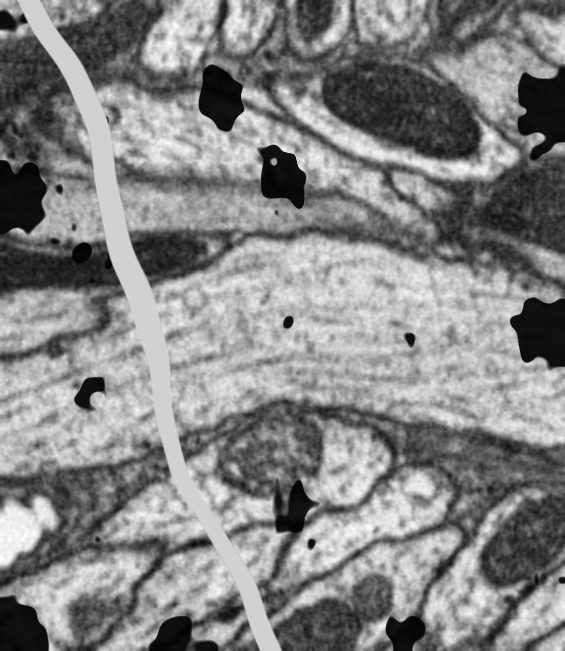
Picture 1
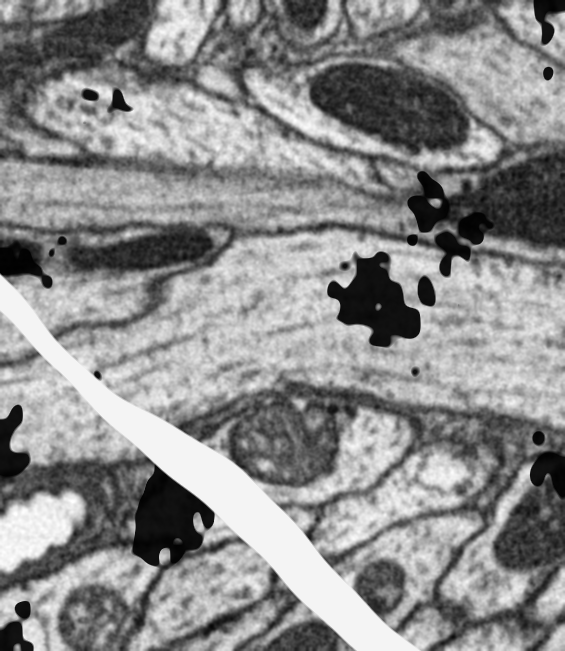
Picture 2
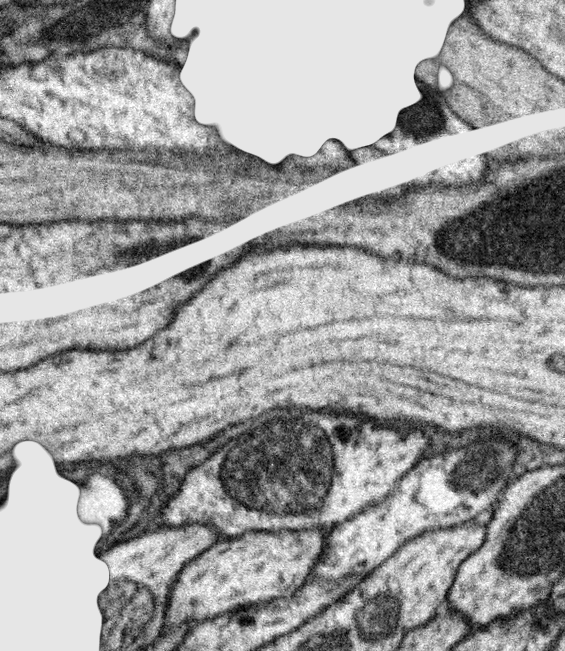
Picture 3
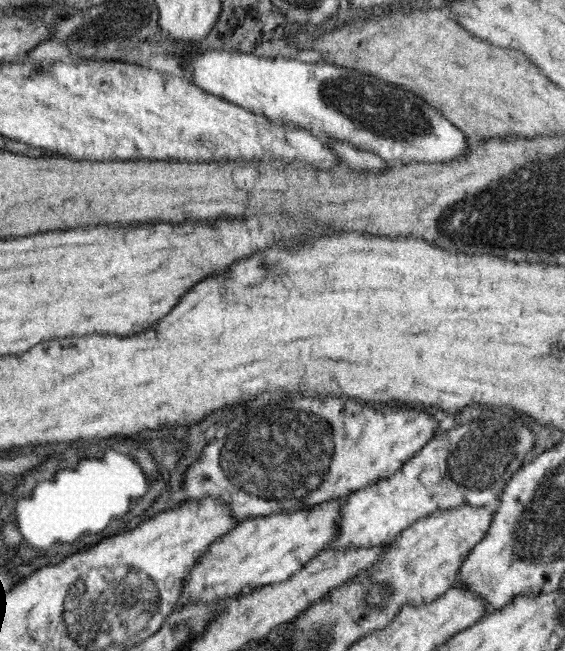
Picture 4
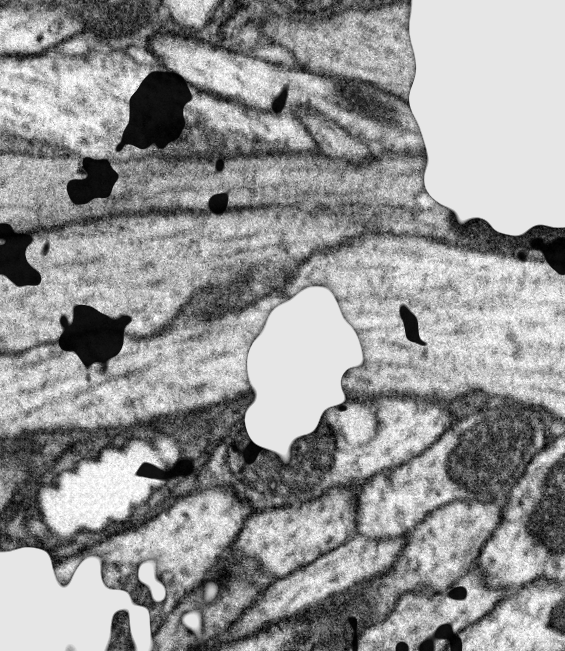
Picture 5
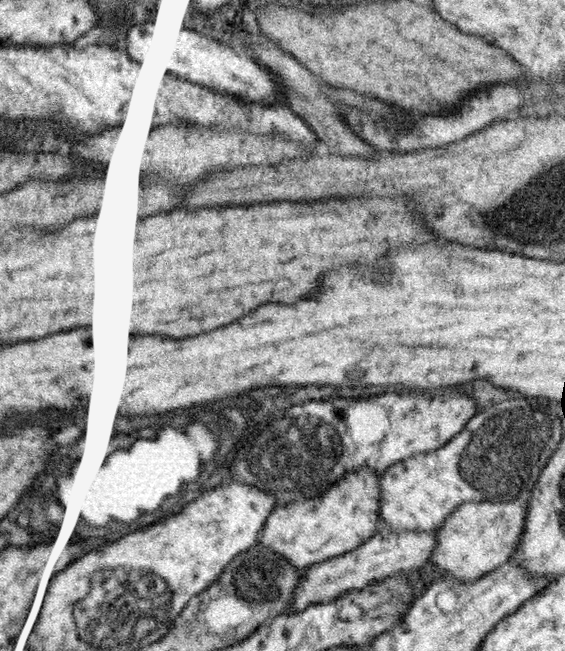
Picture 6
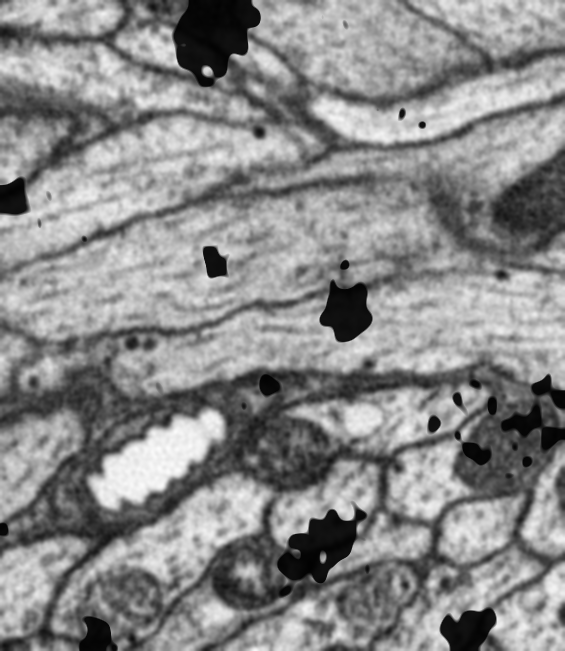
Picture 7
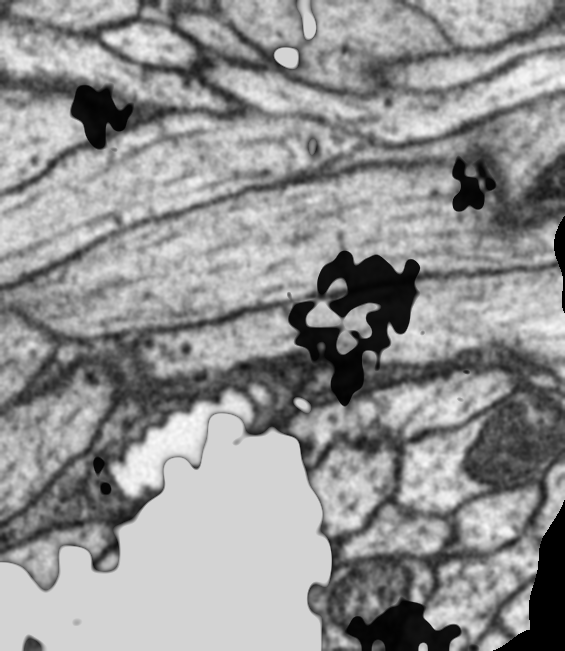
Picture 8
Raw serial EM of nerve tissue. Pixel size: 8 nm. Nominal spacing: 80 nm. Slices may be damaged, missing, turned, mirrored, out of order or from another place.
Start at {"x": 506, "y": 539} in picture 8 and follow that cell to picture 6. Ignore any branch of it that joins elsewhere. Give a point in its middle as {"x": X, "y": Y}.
{"x": 479, "y": 536}

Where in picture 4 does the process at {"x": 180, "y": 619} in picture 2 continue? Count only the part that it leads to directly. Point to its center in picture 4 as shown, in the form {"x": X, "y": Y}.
{"x": 264, "y": 551}

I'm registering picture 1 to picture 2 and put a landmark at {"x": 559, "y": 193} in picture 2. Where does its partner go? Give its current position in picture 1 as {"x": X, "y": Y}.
{"x": 560, "y": 198}

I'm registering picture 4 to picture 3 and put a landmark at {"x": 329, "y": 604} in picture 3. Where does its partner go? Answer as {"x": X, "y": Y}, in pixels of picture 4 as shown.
{"x": 323, "y": 585}

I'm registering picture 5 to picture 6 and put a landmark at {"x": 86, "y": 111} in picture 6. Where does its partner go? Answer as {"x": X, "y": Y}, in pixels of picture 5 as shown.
{"x": 96, "y": 114}

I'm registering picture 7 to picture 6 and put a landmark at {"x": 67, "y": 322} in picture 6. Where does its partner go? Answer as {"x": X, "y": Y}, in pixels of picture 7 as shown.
{"x": 88, "y": 327}

